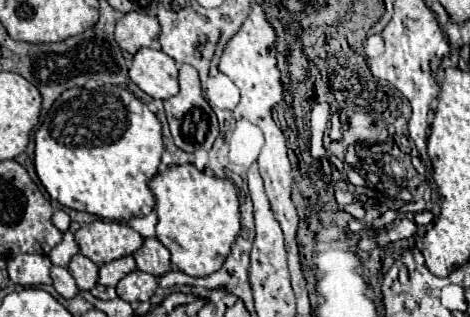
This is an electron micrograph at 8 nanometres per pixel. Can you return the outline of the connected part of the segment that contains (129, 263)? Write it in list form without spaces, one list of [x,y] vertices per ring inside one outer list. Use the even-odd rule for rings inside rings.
[[[123,256],[119,260],[113,260],[113,262],[107,262],[99,268],[99,284],[103,286],[117,286],[117,282],[127,276],[129,272],[137,270],[135,266],[135,260],[133,256]]]

